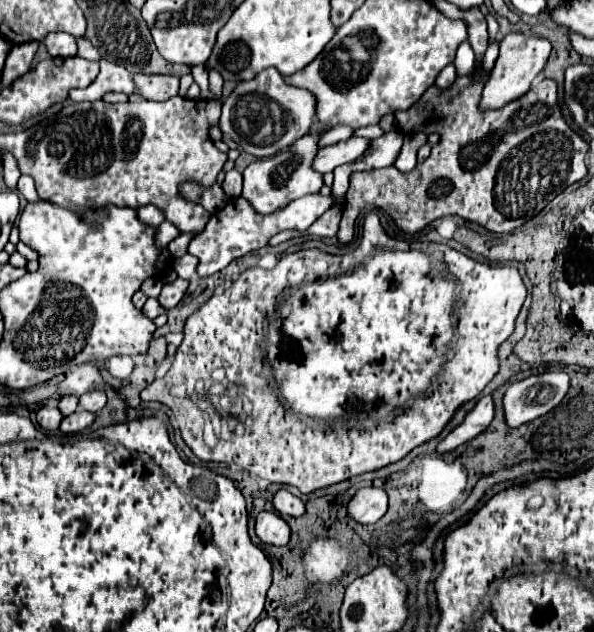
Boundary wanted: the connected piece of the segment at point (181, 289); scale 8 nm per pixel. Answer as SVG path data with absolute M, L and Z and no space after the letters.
M175 279L173 283L167 283L167 285L163 285L163 289L161 289L161 295L157 297L159 299L159 303L161 303L161 307L165 307L165 309L171 309L171 307L175 307L179 301L181 301L181 297L185 295L185 291L187 291L187 281L185 279Z

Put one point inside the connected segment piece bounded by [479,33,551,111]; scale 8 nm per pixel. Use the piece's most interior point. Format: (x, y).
(521, 57)

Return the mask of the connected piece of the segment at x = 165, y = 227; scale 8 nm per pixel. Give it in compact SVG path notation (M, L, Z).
M163 221L159 227L157 227L157 233L155 233L157 237L157 241L155 241L155 245L157 247L165 247L169 241L173 241L177 235L179 235L179 231L177 231L177 227L175 225L171 225L169 221Z

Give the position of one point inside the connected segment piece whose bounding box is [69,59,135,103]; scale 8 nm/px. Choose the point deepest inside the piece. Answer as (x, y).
(112, 78)

